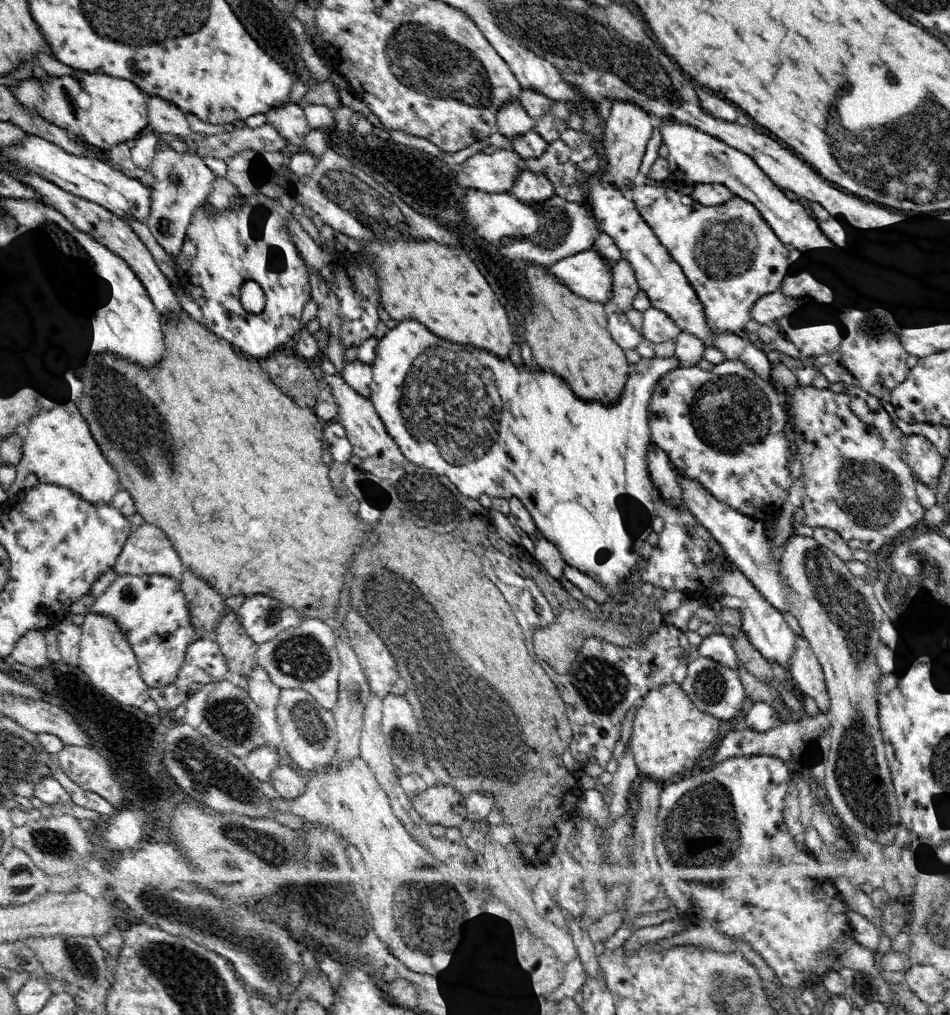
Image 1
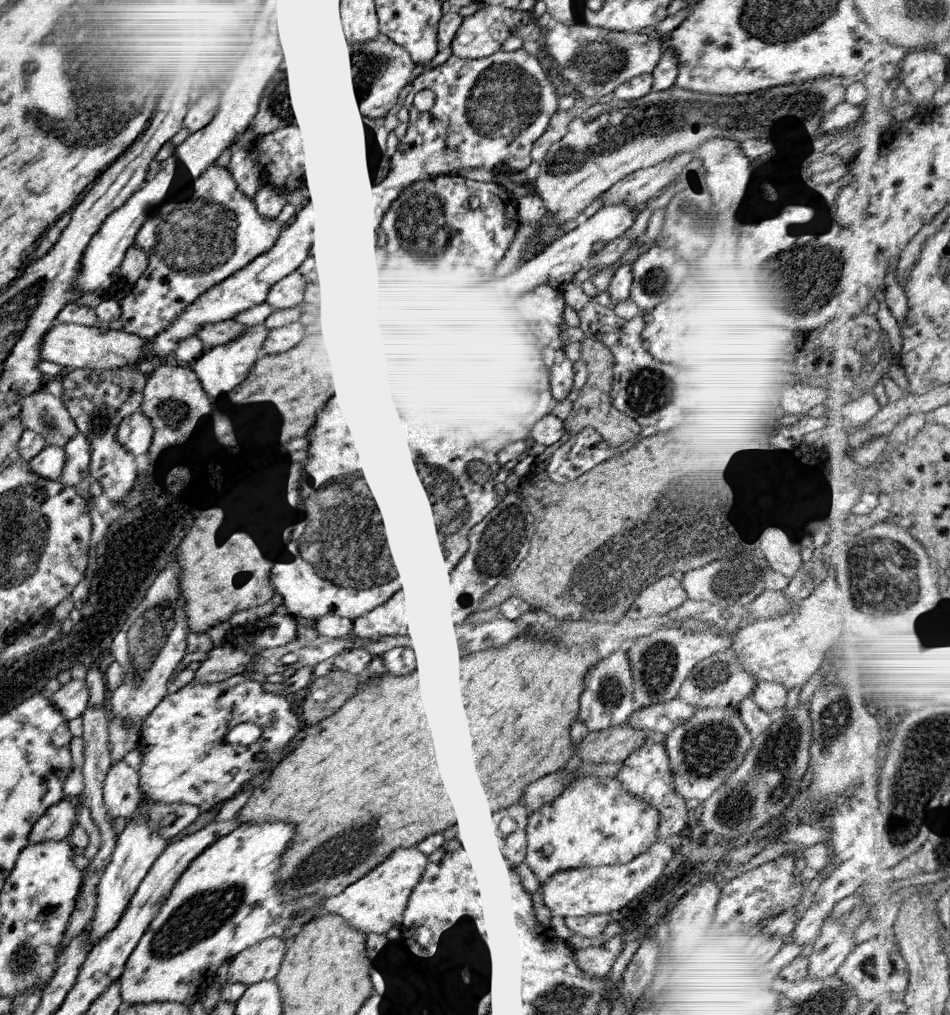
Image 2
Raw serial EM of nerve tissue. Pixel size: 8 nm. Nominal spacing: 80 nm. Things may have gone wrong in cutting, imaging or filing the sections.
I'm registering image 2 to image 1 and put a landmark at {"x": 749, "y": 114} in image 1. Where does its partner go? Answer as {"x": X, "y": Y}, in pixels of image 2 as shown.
{"x": 55, "y": 217}

